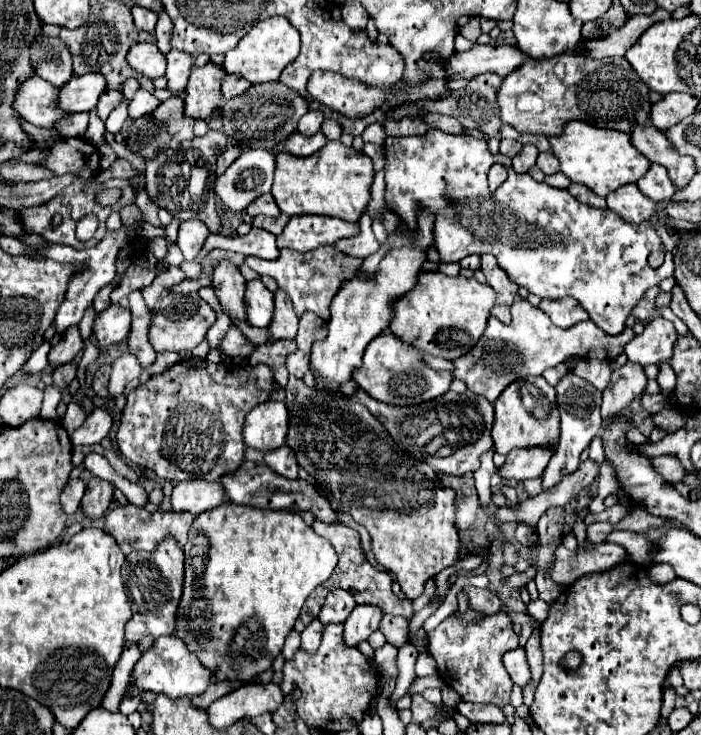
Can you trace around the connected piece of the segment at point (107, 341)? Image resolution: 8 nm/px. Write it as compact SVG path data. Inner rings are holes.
M111 304L105 312L95 318L93 334L99 346L111 346L125 340L131 332L131 310L121 304Z

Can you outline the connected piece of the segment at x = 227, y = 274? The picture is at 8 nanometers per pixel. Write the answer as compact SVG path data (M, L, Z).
M221 260L219 266L213 270L213 290L231 322L247 322L247 308L243 306L245 278L229 260Z

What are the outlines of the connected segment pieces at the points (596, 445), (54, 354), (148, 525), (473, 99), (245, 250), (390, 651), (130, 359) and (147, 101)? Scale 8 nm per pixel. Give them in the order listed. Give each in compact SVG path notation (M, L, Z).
M597 436L591 444L589 444L589 458L597 464L605 462L605 452L603 452L603 444L601 444L601 436Z
M69 326L69 328L63 332L59 344L51 348L51 352L49 352L49 362L51 362L53 366L67 364L67 362L73 360L81 350L83 350L83 338L81 338L81 334L79 334L79 326Z
M129 504L129 506L113 508L105 516L105 532L115 538L115 542L123 550L123 554L129 554L131 550L153 552L153 550L157 550L157 546L163 540L167 540L171 536L177 540L179 546L183 546L187 542L187 532L191 528L193 518L195 518L193 514L183 514L183 512L161 512L161 510L147 512L145 508L137 508L133 504Z
M481 74L481 76L477 76L475 80L471 80L471 82L467 84L467 88L453 92L447 100L443 98L443 100L439 100L439 102L427 102L427 110L457 118L459 122L463 122L465 130L469 130L471 134L473 134L473 132L481 132L481 134L487 134L489 138L497 138L497 140L503 140L503 138L515 138L515 136L517 136L519 142L523 142L523 144L535 144L541 152L551 150L551 148L549 148L547 136L521 134L521 132L517 132L513 126L509 126L509 124L505 124L505 122L501 120L499 104L497 104L497 92L499 92L499 86L501 86L501 78L499 78L497 74Z
M251 228L249 234L245 236L221 236L221 234L211 234L203 246L206 256L213 248L223 248L231 252L239 252L243 256L257 256L263 260L273 260L279 258L279 248L275 244L275 236L267 230Z
M391 644L381 646L375 652L375 664L381 674L397 678L397 650L395 650L395 646L391 646Z
M125 354L113 362L113 374L109 380L109 394L115 398L119 396L129 384L133 384L143 370L137 370L137 356Z
M139 88L139 90L135 92L135 96L133 96L133 100L129 102L129 116L131 116L133 120L135 120L135 118L141 118L141 116L149 114L151 110L155 110L157 104L159 104L159 100L157 100L151 92Z

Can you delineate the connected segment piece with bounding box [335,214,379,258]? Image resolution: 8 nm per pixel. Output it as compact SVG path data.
M363 214L361 220L359 220L359 226L361 226L361 232L353 238L345 238L345 240L339 240L335 244L335 250L345 254L345 256L355 256L355 258L365 258L369 254L373 254L377 248L379 248L379 242L371 230L371 216L369 214Z

